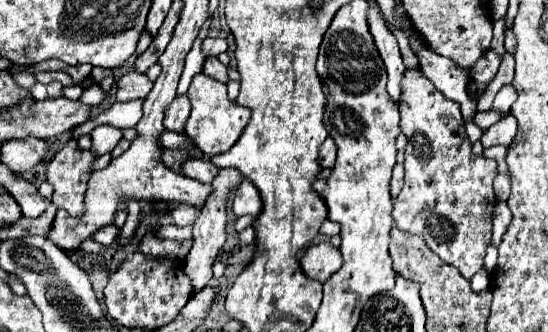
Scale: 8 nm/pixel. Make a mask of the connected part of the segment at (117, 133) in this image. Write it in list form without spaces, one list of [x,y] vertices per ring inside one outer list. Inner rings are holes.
[[[99,125],[91,132],[91,149],[95,151],[95,155],[109,153],[113,151],[122,137],[122,130],[110,125]]]

